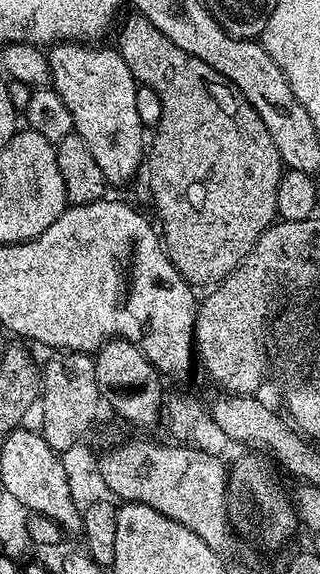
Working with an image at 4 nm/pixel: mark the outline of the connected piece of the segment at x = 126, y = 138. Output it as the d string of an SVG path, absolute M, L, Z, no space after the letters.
M58 43L48 50L49 76L51 87L67 103L71 111L73 131L81 136L83 143L91 150L99 171L103 171L106 186L125 185L137 172L142 172L143 158L147 153L147 141L141 138L143 126L139 119L139 110L135 107L135 91L138 81L134 79L131 67L121 58L116 48L96 49L93 43Z

